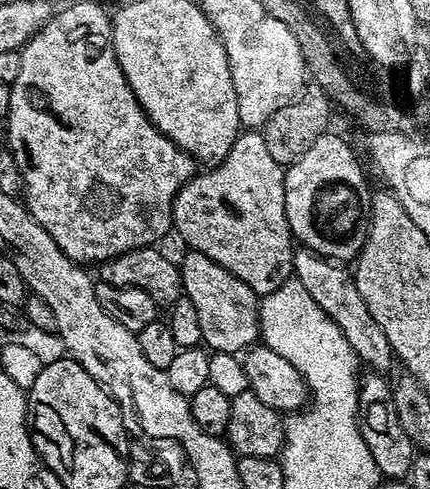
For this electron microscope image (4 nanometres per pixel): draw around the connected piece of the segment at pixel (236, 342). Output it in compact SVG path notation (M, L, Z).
M189 249L178 265L182 276L182 294L194 304L198 312L203 345L212 352L239 355L249 344L260 338L260 308L258 295L238 276L231 274L222 264L210 260L202 252Z

